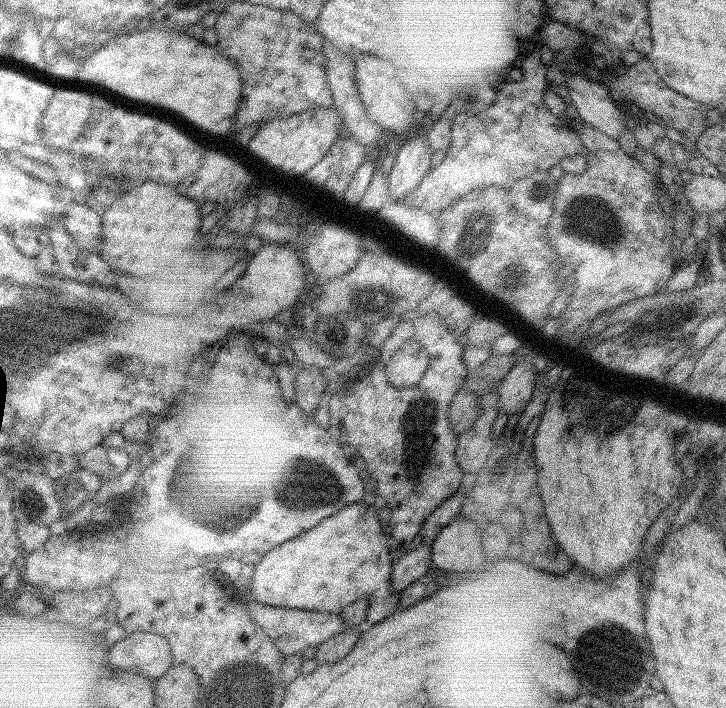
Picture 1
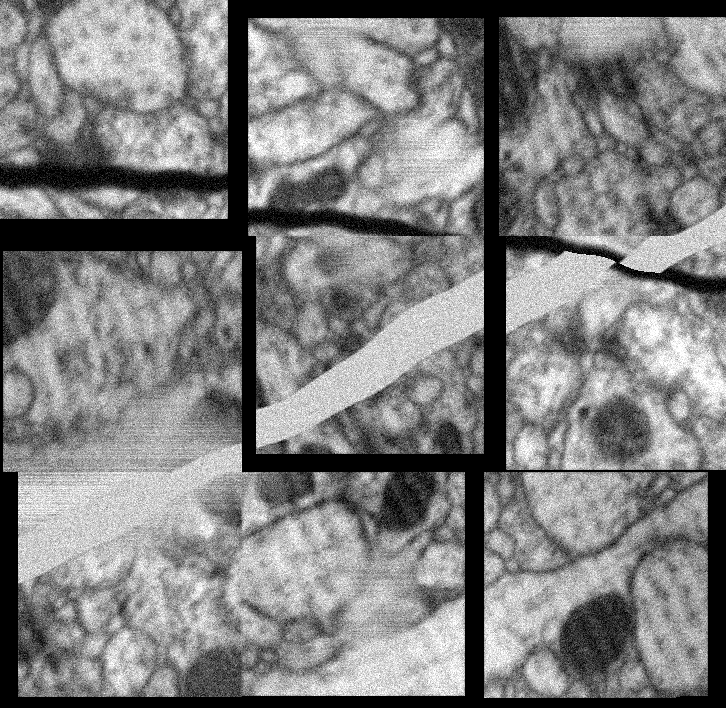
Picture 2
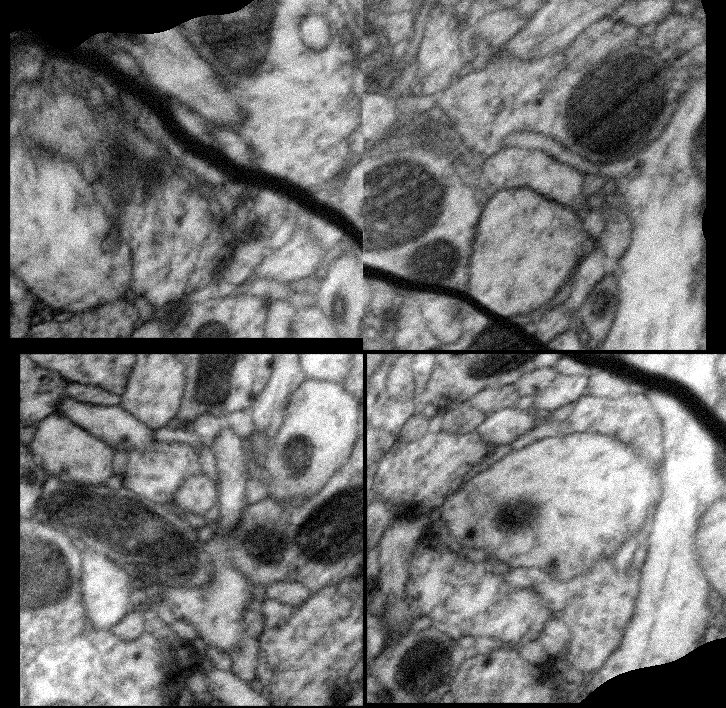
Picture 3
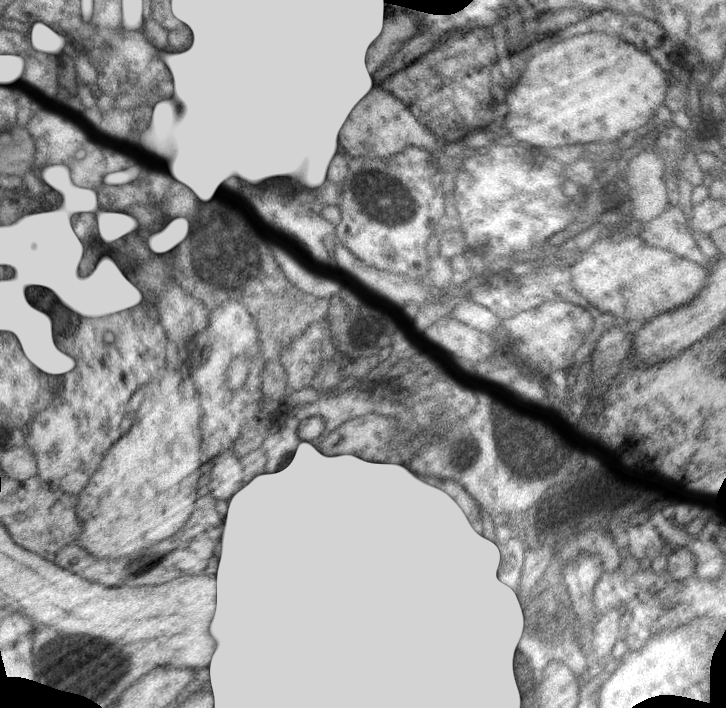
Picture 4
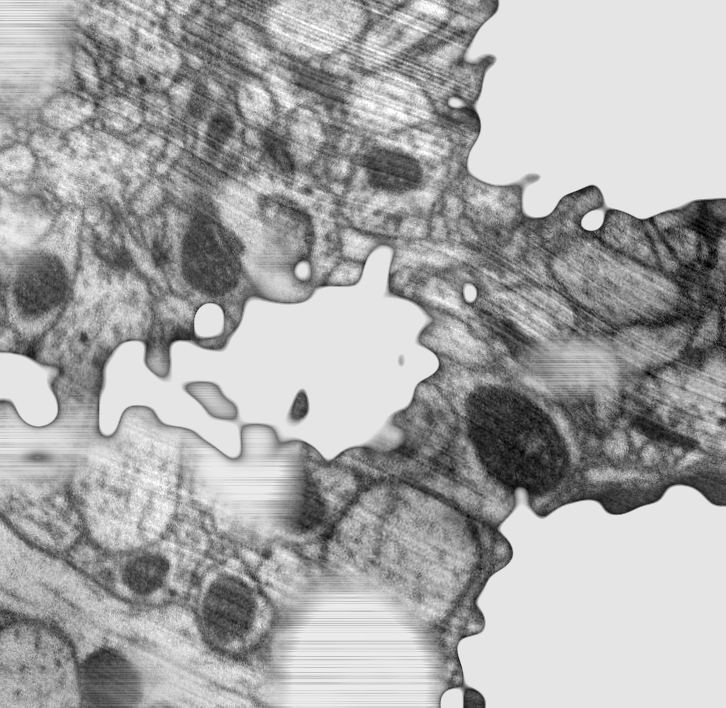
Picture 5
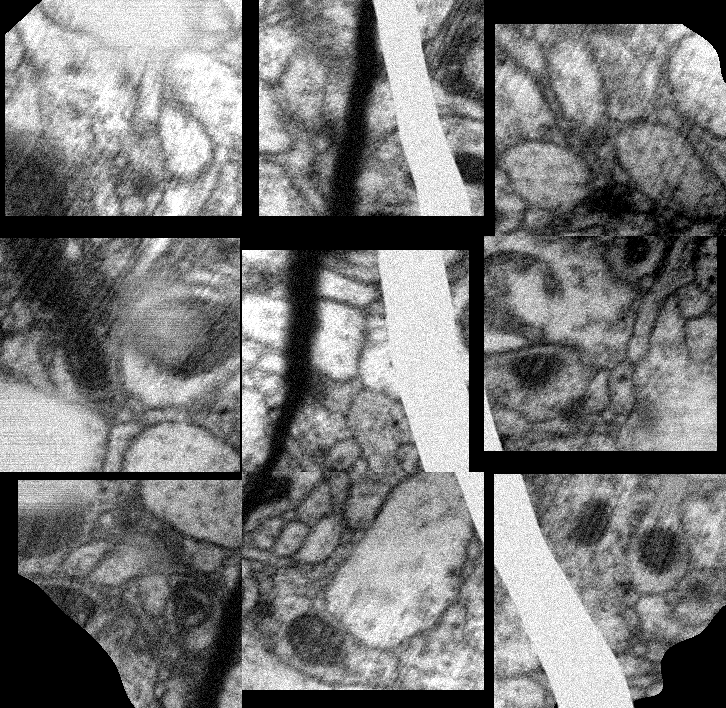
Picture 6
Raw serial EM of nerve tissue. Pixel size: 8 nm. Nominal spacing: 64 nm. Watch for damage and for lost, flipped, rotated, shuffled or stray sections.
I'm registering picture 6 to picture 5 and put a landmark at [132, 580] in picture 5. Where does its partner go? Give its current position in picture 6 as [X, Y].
[320, 654]

